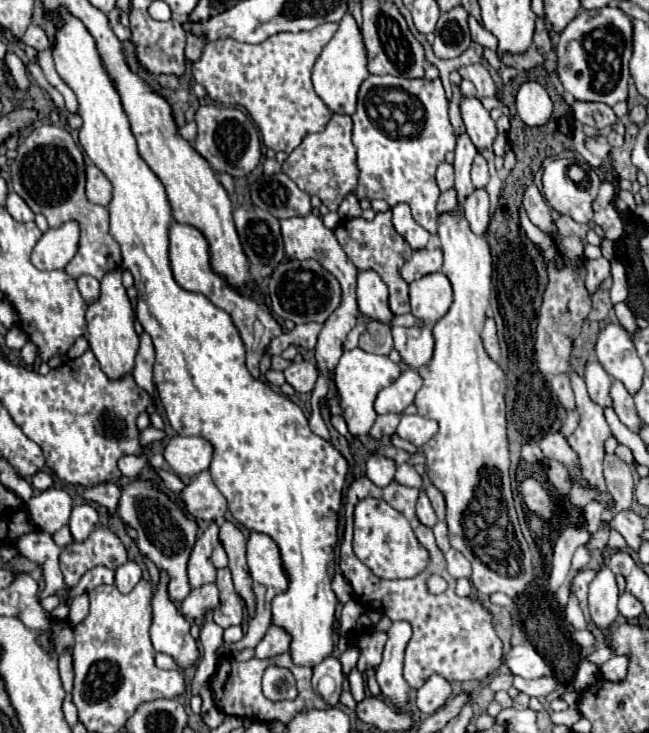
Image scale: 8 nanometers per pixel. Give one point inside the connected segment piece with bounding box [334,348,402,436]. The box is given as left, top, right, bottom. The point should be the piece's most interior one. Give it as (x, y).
(359, 376)

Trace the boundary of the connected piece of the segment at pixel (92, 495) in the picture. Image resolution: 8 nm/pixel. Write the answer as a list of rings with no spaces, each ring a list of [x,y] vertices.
[[[114,482],[98,484],[98,486],[92,486],[92,488],[84,488],[82,496],[92,500],[92,502],[98,502],[104,508],[108,508],[108,512],[114,512],[118,498],[120,498],[120,488]]]

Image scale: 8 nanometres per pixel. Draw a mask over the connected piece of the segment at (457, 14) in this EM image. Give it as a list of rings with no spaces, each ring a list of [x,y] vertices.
[[[464,6],[452,8],[450,12],[440,14],[436,24],[436,40],[434,54],[438,58],[456,58],[470,46],[470,30],[468,30],[468,10]]]

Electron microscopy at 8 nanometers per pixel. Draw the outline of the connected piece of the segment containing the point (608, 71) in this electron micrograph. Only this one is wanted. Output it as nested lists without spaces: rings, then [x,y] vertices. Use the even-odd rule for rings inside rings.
[[[616,4],[598,8],[598,10],[582,10],[566,28],[558,34],[556,42],[558,50],[558,76],[566,92],[570,92],[576,100],[586,102],[604,102],[614,106],[628,96],[628,62],[632,56],[632,18],[626,16]]]

